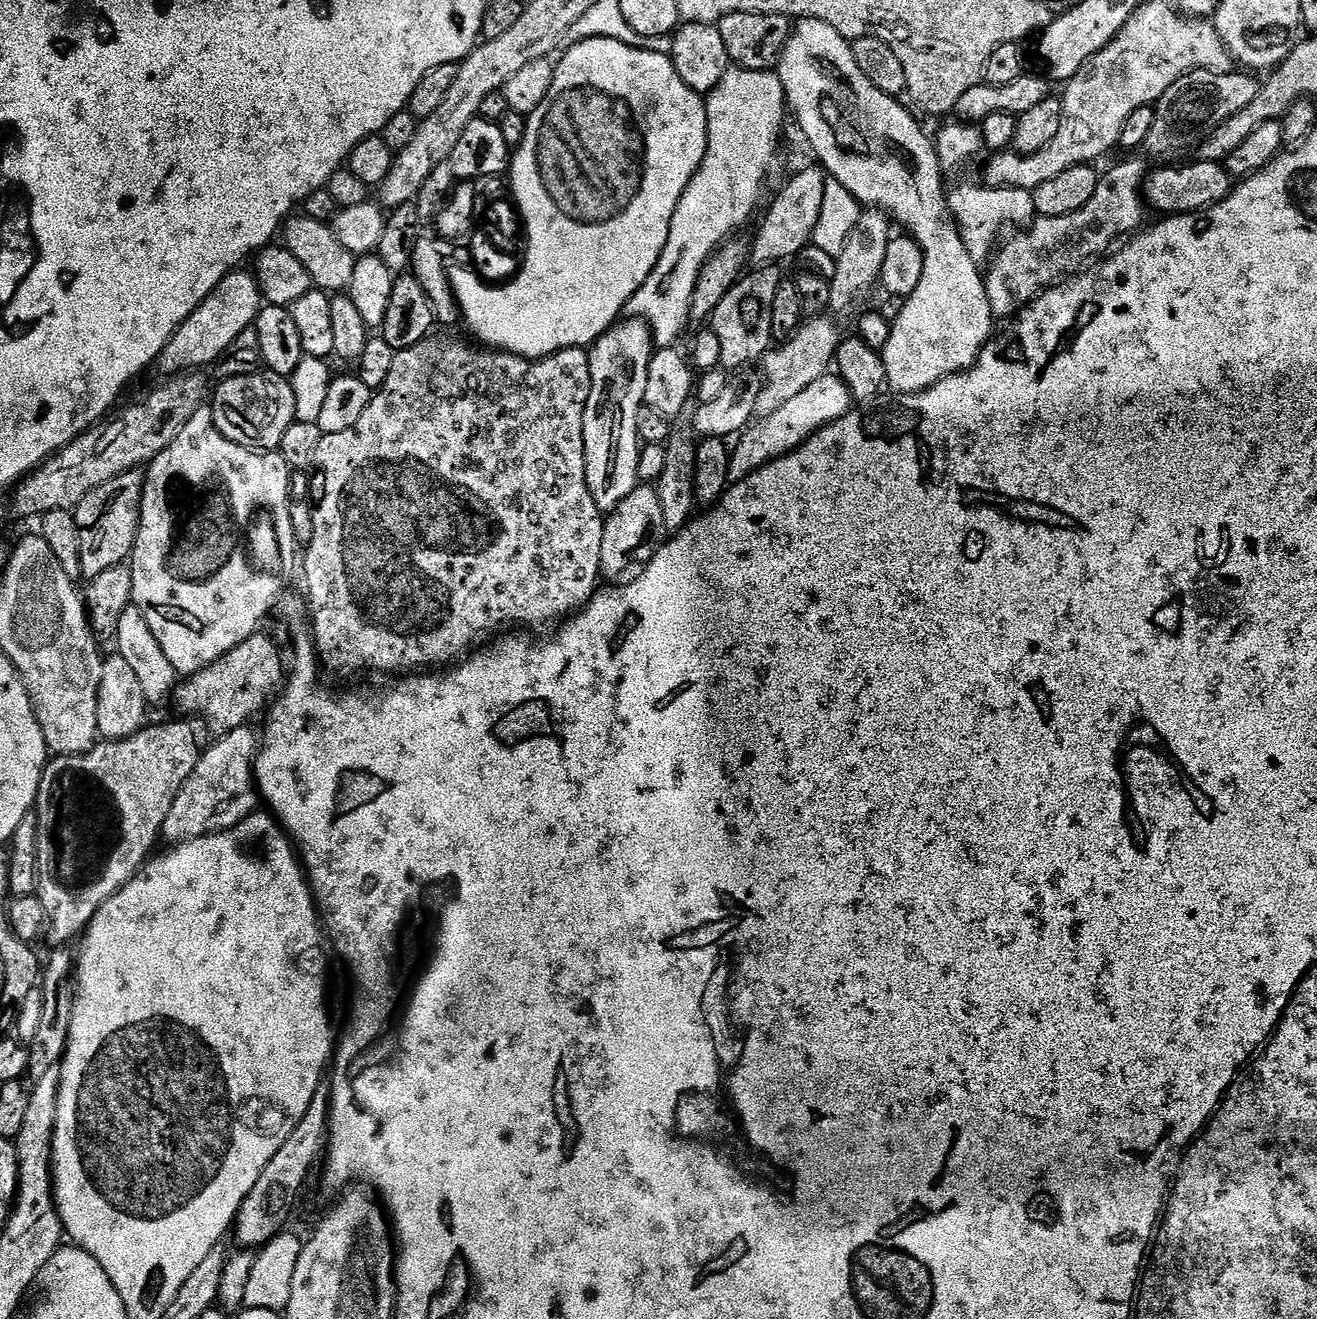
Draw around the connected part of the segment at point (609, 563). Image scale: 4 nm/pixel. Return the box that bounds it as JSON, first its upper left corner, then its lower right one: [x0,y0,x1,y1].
[601,484,661,577]

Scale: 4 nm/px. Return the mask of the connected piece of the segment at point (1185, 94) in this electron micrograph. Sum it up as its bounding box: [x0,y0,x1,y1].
[1142,70,1261,156]

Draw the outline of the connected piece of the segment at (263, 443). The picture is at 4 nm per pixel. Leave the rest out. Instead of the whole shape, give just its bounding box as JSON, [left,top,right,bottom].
[210,370,296,450]

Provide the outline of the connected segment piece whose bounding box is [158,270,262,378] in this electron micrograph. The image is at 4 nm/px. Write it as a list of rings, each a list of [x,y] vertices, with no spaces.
[[[244,271],[226,273],[216,289],[197,306],[194,314],[190,314],[190,318],[186,318],[186,322],[182,322],[176,329],[158,361],[158,368],[165,372],[165,377],[171,378],[193,370],[204,370],[207,364],[208,367],[215,365],[226,346],[230,346],[230,342],[234,342],[234,338],[238,338],[242,330],[255,325],[256,315],[262,307],[260,283],[251,271]]]

